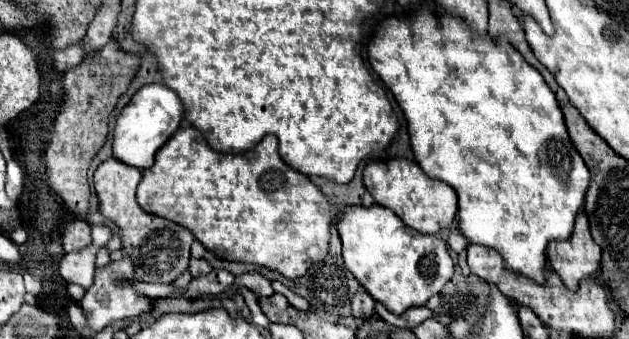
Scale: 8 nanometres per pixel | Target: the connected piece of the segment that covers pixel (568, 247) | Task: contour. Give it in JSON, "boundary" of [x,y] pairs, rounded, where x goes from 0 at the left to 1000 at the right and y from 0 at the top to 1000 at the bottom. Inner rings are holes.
{"boundary":[[[930,628],[917,634],[914,681],[901,711],[873,717],[870,764],[879,799],[908,858],[917,858],[927,823],[949,811],[955,776],[955,729],[940,705]]]}

